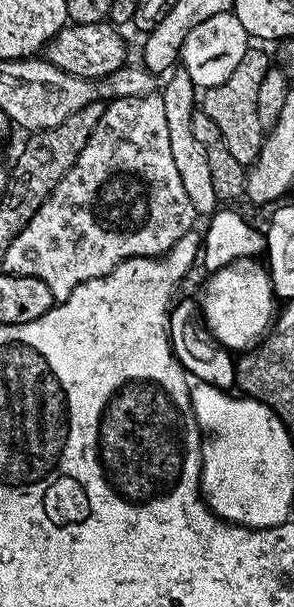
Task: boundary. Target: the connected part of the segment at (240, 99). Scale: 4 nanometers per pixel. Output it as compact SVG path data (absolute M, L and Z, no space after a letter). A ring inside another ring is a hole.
M250 48L237 68L233 69L232 75L224 83L208 89L201 98L201 108L209 116L209 120L217 124L217 129L225 140L225 148L229 148L237 164L245 168L257 160L263 147L265 132L261 128L261 120L257 120L257 91L261 80L265 80L265 72L272 69L272 66L273 58L268 51L266 54L263 50Z

